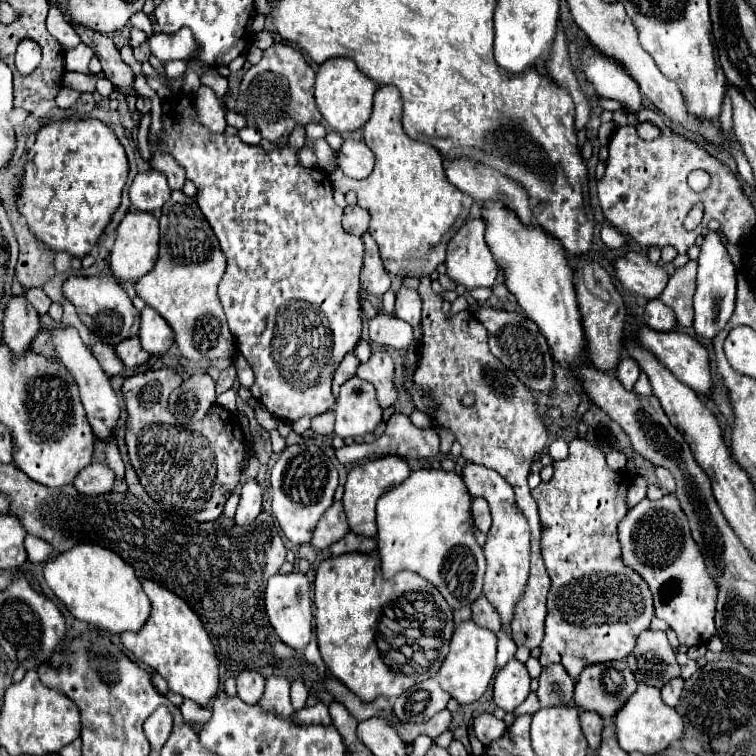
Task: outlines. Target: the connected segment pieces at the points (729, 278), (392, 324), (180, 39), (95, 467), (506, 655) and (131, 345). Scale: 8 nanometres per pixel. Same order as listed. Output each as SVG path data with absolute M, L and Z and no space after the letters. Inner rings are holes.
M707 233L705 241L701 245L701 255L699 255L699 271L697 271L697 291L693 297L693 307L695 307L695 321L693 329L695 333L705 339L713 341L715 335L727 325L735 311L735 293L737 293L737 271L735 265L731 263L731 257L725 249L725 245L719 239L719 233Z
M377 313L373 319L369 319L367 327L369 327L369 339L379 345L405 349L415 339L413 327L409 323L383 313Z
M179 29L179 33L167 35L167 33L153 33L147 37L147 43L151 47L151 53L167 63L175 59L185 59L189 53L193 53L193 35L189 29Z
M91 463L89 467L81 469L77 479L73 481L73 487L87 497L97 497L103 493L109 493L115 483L115 475L109 467L103 463Z
M497 635L497 639L499 639L499 647L497 647L497 669L501 669L509 659L515 657L517 645L507 635Z
M129 337L129 339L121 341L121 343L117 343L115 353L121 359L121 363L125 365L125 369L141 367L141 365L149 363L149 359L151 359L151 355L143 351L143 347L139 343L139 337Z

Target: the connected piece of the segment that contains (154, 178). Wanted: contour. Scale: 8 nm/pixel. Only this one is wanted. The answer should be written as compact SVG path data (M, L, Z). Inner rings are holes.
M153 169L137 173L129 189L131 211L149 213L149 211L161 209L163 203L169 199L169 195L171 195L171 189L163 173L153 171Z

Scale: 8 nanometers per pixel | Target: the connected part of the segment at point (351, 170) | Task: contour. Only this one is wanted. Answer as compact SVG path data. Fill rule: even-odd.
M347 139L337 153L339 169L351 179L365 179L373 171L373 153L363 141Z

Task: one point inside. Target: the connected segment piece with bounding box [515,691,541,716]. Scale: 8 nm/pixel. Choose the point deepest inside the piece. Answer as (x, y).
(531, 705)

